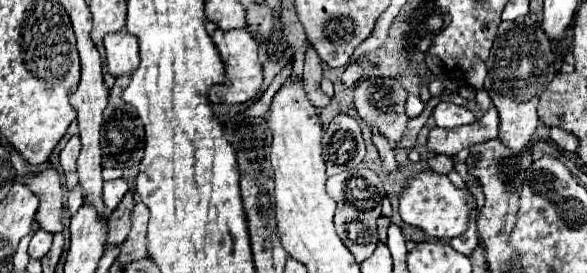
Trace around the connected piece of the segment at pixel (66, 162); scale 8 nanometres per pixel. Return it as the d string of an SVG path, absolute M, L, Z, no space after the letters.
M72 135L68 139L68 143L64 145L64 149L60 151L60 165L64 169L64 179L66 179L66 189L72 191L78 185L78 177L74 173L76 169L76 159L78 159L78 149L80 149L80 141L78 135Z

